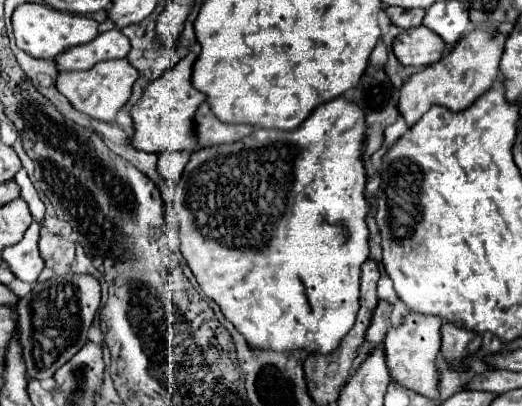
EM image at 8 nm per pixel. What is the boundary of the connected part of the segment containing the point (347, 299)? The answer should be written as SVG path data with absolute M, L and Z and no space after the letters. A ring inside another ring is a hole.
M338 97L334 101L328 101L312 111L308 121L304 121L294 131L282 131L282 129L260 129L256 127L252 135L234 141L232 145L210 145L200 147L192 151L190 161L184 167L182 179L176 185L174 195L174 209L180 219L180 251L192 269L198 285L202 287L204 295L216 301L226 315L226 319L246 337L250 347L256 349L272 349L272 351L294 351L304 349L308 353L316 353L316 349L322 355L332 353L332 349L338 347L340 339L350 331L354 325L356 313L358 313L358 287L360 287L360 269L362 263L370 255L368 247L368 227L366 227L366 215L368 215L368 199L366 199L366 175L364 165L360 161L360 155L364 151L364 113L348 101L346 97ZM324 213L324 221L320 221L320 215ZM318 225L342 225L346 229L346 241L336 245L320 245L318 239Z

